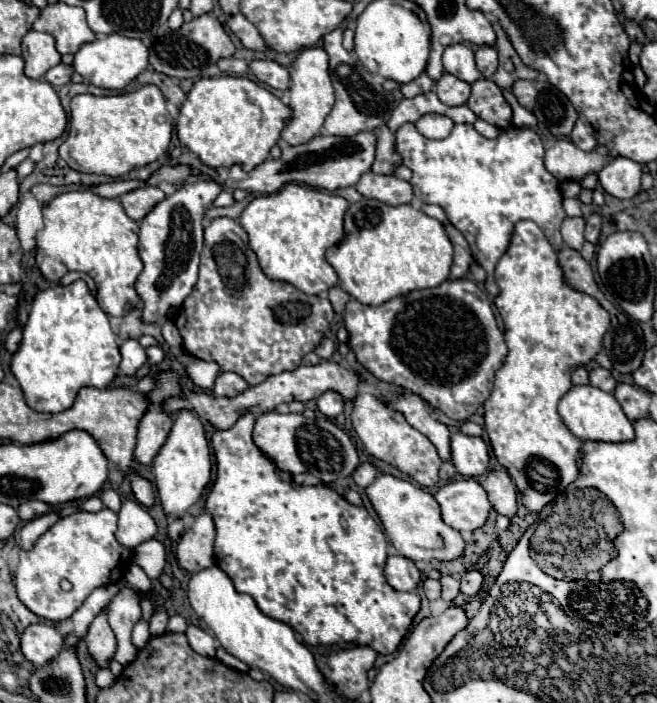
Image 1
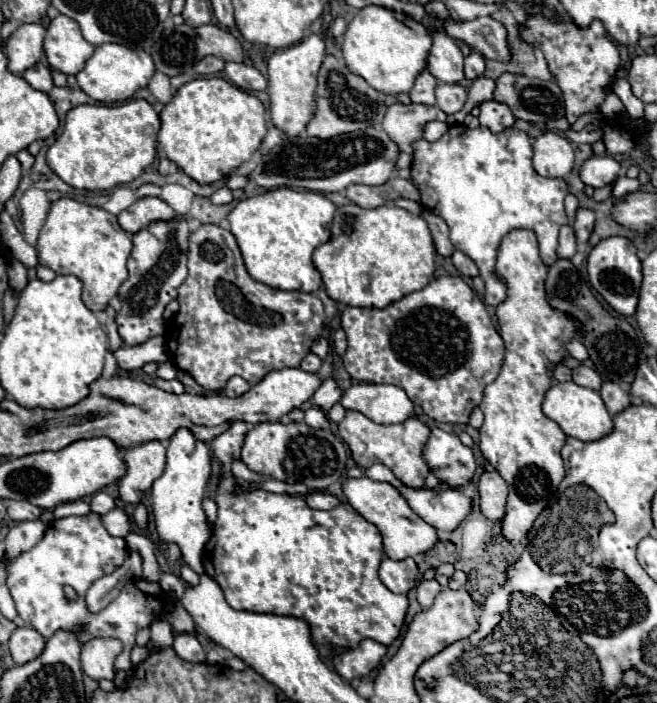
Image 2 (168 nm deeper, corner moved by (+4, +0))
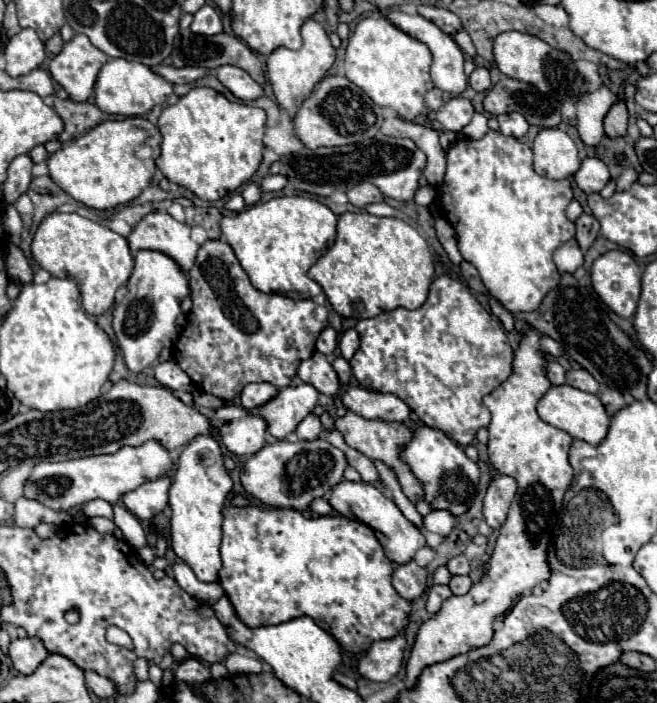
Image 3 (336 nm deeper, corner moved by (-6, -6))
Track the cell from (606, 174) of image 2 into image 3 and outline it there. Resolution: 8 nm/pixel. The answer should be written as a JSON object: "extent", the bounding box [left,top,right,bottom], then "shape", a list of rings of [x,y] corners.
{"extent":[573,158,611,194],"shape":[[[585,158],[573,178],[575,178],[575,184],[585,194],[591,194],[591,192],[599,192],[607,184],[611,174],[609,174],[609,168],[599,158]]]}

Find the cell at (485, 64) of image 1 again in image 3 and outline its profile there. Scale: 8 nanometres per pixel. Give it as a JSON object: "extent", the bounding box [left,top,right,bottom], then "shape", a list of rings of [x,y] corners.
{"extent":[469,68,491,92],"shape":[[[475,68],[469,76],[469,86],[475,90],[475,92],[483,92],[483,90],[489,90],[491,88],[491,78],[489,78],[489,70],[487,68]]]}

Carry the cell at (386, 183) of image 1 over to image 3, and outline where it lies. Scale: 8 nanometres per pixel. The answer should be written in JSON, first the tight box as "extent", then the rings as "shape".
{"extent":[347,182,383,208],"shape":[[[371,182],[355,184],[351,190],[347,190],[347,198],[357,208],[363,208],[363,206],[367,206],[371,202],[383,202],[383,194]]]}

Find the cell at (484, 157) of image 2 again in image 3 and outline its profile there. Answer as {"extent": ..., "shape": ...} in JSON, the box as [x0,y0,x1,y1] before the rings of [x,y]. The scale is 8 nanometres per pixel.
{"extent":[439,130,575,312],"shape":[[[489,130],[481,140],[463,138],[447,152],[447,174],[439,186],[439,194],[439,206],[457,232],[459,252],[463,260],[477,268],[489,294],[509,312],[537,310],[541,300],[559,284],[561,278],[551,258],[553,252],[575,236],[575,224],[565,216],[565,208],[573,200],[571,182],[537,176],[533,170],[531,148],[527,144]]]}

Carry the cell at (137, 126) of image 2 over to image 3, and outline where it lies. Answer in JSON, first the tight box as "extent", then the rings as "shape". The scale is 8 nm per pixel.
{"extent":[47,118,159,210],"shape":[[[125,118],[103,122],[79,136],[71,146],[63,146],[47,158],[51,180],[77,202],[111,210],[135,200],[149,184],[159,156],[159,130],[145,118]]]}

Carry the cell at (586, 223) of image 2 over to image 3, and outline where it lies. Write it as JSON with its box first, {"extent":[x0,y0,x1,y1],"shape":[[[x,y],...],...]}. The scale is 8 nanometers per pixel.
{"extent":[575,214,599,252],"shape":[[[581,214],[577,220],[575,220],[575,240],[579,244],[579,248],[583,252],[589,250],[589,246],[595,242],[595,238],[599,236],[599,222],[591,216],[591,214]]]}

